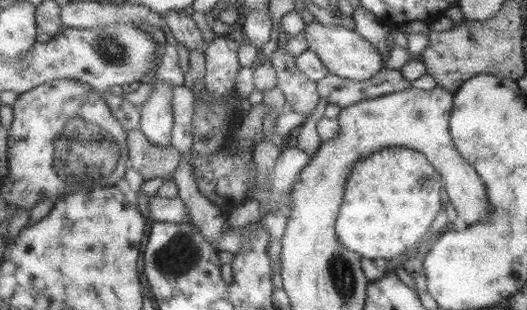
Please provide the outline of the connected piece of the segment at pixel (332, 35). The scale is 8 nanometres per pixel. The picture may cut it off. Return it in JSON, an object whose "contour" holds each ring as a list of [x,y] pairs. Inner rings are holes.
{"contour":[[[314,19],[312,22],[306,22],[302,32],[305,33],[308,49],[314,50],[322,65],[335,76],[361,82],[371,78],[384,67],[383,59],[376,48],[354,30],[337,26],[335,23],[323,26]]]}

